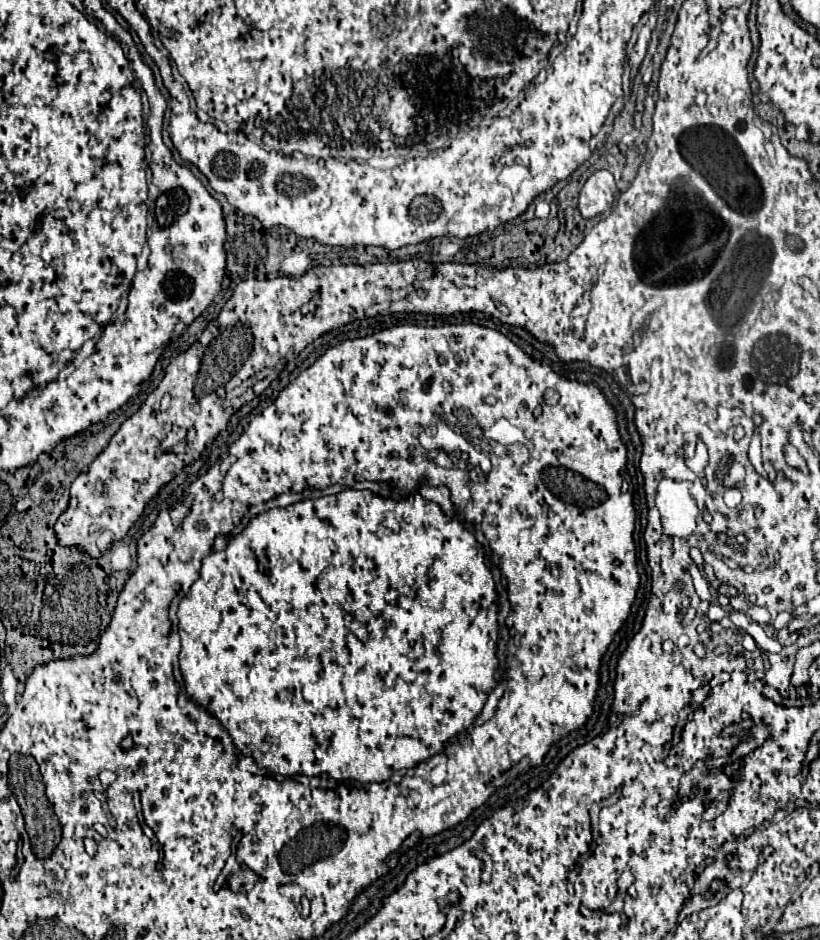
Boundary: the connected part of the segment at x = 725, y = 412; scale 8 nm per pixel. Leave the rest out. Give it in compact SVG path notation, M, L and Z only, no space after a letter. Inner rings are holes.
M718 407L718 417L716 417L716 421L714 423L718 423L720 425L720 431L724 433L730 433L730 431L734 431L734 439L736 441L740 441L744 435L746 435L746 429L740 425L740 423L736 423L738 421L738 417L742 417L742 411L740 409L736 409L736 407L732 407L732 409L728 409L728 407Z

